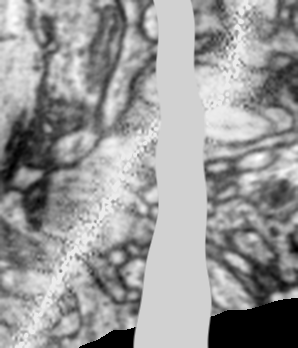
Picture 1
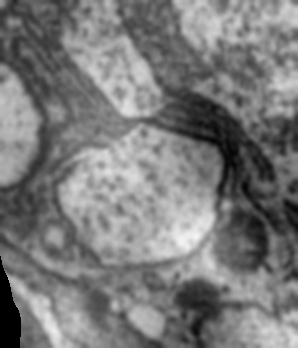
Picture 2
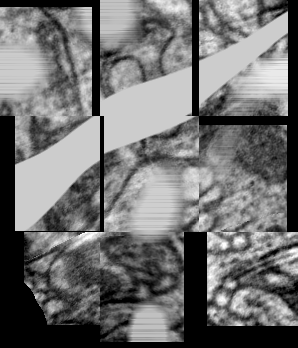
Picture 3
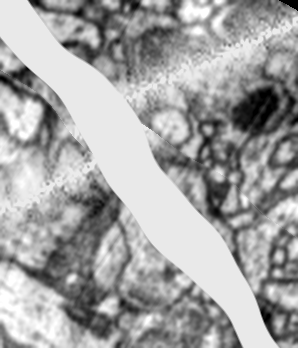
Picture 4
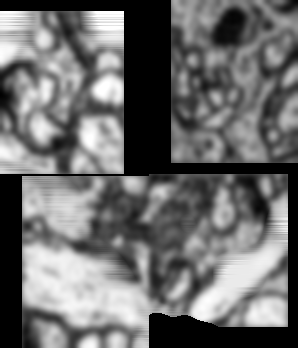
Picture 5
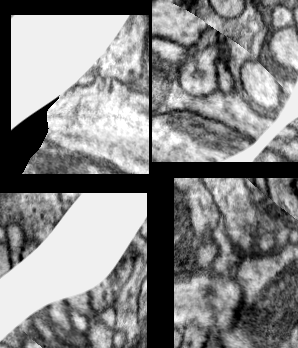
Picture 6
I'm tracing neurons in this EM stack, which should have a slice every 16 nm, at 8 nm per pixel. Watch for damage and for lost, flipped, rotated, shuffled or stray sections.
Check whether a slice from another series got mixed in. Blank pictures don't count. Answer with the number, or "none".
2

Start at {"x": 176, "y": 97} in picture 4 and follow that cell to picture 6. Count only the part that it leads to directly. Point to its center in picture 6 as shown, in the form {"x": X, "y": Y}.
{"x": 281, "y": 17}

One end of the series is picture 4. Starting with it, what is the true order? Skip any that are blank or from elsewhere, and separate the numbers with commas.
4, 5, 1, 3, 6

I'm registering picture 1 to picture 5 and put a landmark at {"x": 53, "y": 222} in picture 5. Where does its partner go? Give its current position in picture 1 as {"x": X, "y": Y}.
{"x": 57, "y": 61}

